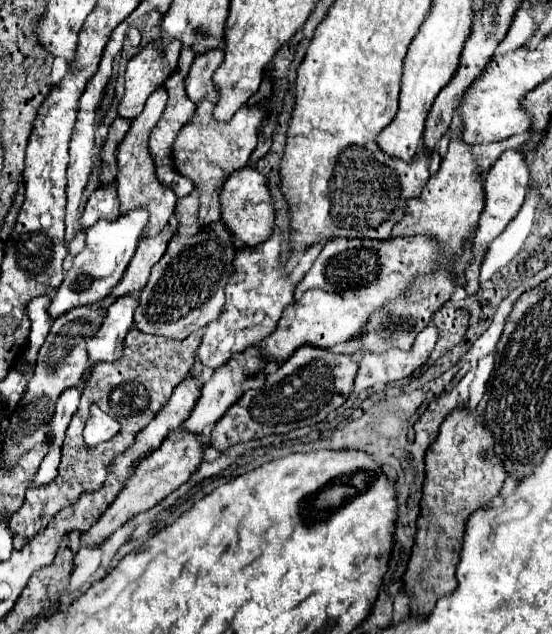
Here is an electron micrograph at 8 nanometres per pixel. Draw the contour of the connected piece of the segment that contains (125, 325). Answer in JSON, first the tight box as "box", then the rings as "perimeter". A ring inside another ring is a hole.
{"box":[88,295,136,367],"perimeter":[[[126,295],[116,299],[106,309],[104,323],[96,331],[96,335],[88,341],[88,359],[90,367],[100,361],[116,361],[124,351],[124,337],[132,329],[136,309],[136,297]]]}

